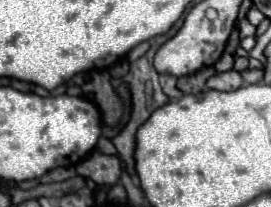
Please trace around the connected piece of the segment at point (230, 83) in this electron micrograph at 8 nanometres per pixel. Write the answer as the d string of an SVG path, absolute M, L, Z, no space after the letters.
M228 70L228 72L220 72L220 74L212 76L206 86L208 86L208 88L214 88L214 90L236 90L236 88L240 88L242 84L244 84L244 80L242 80L240 72Z

